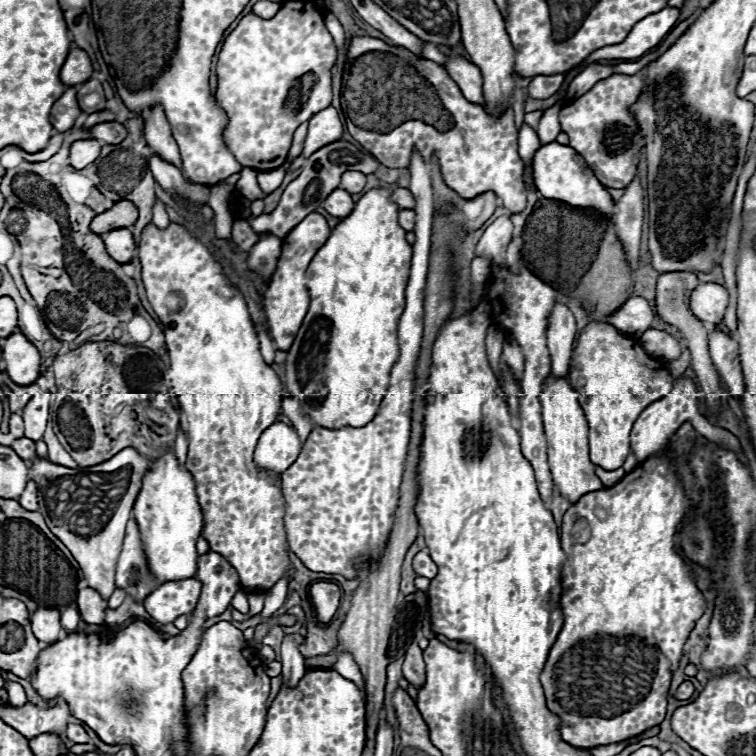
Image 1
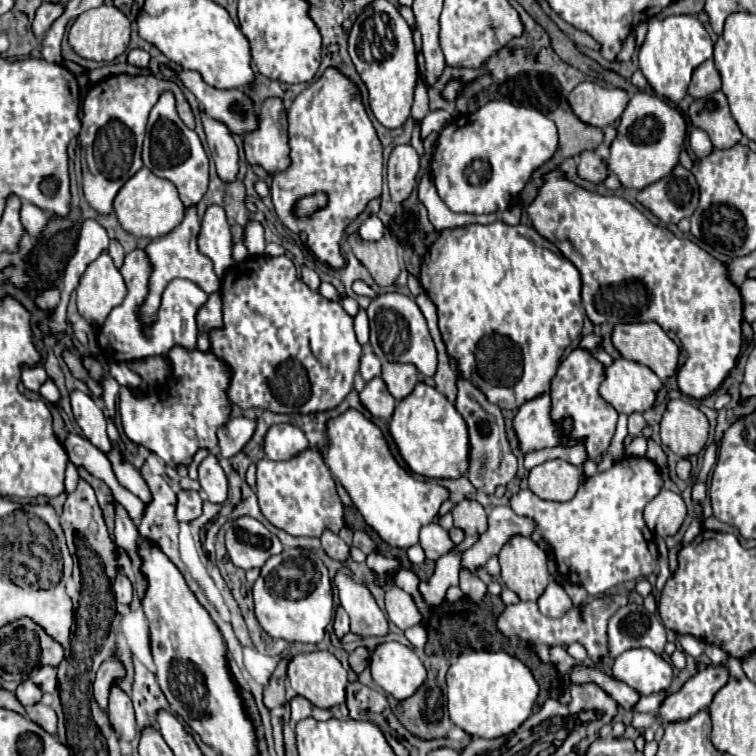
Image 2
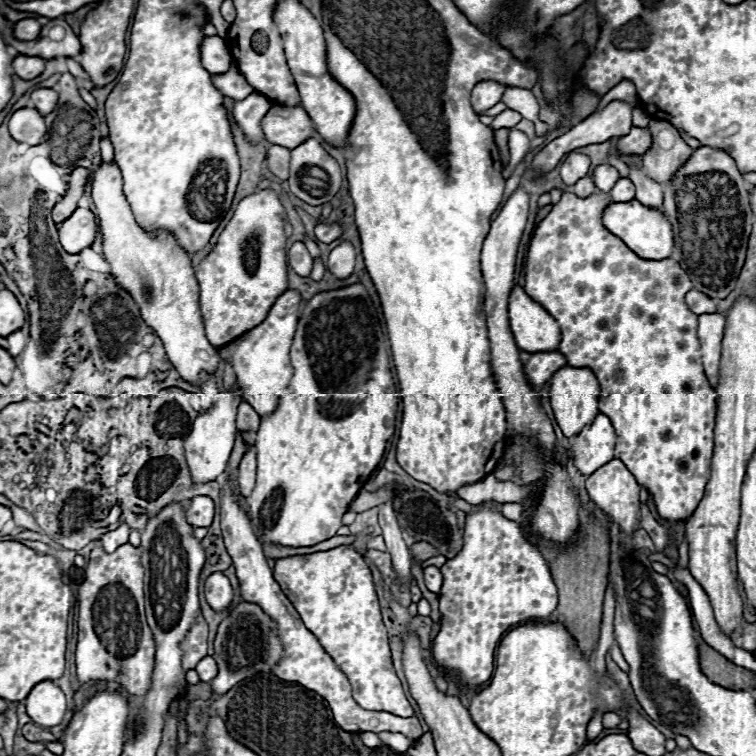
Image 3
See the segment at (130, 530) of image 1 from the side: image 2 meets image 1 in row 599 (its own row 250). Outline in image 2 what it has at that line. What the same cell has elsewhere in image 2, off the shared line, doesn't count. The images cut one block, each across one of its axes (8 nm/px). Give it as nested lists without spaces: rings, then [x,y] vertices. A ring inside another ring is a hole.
[[[140,248],[128,252],[120,272],[122,272],[124,282],[128,286],[128,296],[120,306],[116,306],[108,314],[108,318],[104,320],[104,324],[98,330],[98,346],[104,354],[104,358],[108,362],[112,362],[112,360],[114,362],[130,362],[130,360],[144,360],[150,356],[166,356],[176,346],[186,348],[186,350],[194,350],[196,336],[198,336],[196,314],[198,314],[200,306],[208,300],[208,294],[190,280],[182,280],[182,278],[170,280],[168,286],[164,288],[162,304],[156,312],[156,320],[148,326],[142,322],[142,318],[138,314],[140,306],[144,304],[144,300],[148,296],[148,276],[152,272],[152,266],[148,262],[148,254]]]

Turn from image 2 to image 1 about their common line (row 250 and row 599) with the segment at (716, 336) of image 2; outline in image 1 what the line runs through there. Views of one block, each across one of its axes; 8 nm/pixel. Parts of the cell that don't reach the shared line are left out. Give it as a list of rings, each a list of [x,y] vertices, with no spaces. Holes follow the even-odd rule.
[[[670,442],[656,454],[648,456],[644,462],[640,462],[630,474],[626,474],[618,484],[610,486],[610,488],[602,488],[596,492],[588,492],[584,494],[574,506],[570,506],[570,510],[564,514],[562,520],[562,550],[566,552],[566,564],[562,568],[562,596],[560,596],[560,606],[564,612],[564,626],[558,634],[556,644],[552,646],[546,666],[540,674],[540,682],[544,686],[544,696],[546,696],[546,704],[548,708],[558,714],[564,720],[562,726],[562,740],[578,746],[578,748],[594,748],[594,746],[602,746],[602,744],[612,744],[612,742],[622,742],[626,738],[638,736],[644,730],[658,726],[664,716],[666,716],[666,698],[668,698],[668,688],[670,688],[670,680],[672,680],[672,672],[680,666],[680,658],[682,658],[682,650],[686,644],[686,638],[690,634],[690,630],[694,628],[696,620],[704,614],[708,602],[704,600],[702,592],[696,586],[694,580],[694,572],[692,568],[686,564],[686,560],[678,554],[676,546],[678,546],[678,532],[680,526],[684,524],[684,520],[690,516],[692,512],[692,498],[688,496],[688,492],[684,490],[684,482],[678,474],[678,460],[672,456],[670,452]],[[594,506],[602,506],[608,512],[606,520],[598,520],[594,514]]]

